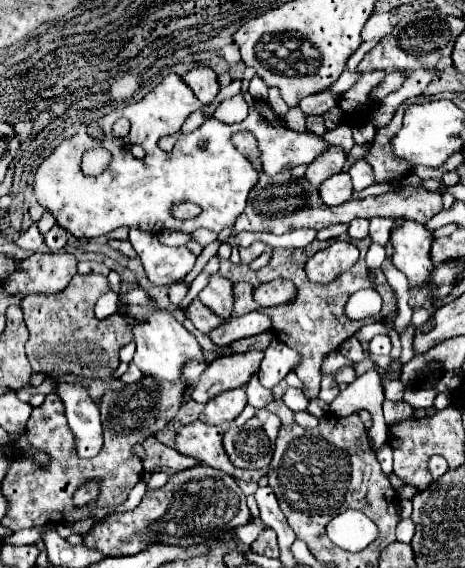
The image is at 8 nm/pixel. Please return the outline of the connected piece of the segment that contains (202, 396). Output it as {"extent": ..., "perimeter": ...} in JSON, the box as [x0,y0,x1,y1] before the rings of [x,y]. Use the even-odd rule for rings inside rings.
{"extent":[192,351,264,403],"perimeter":[[[248,351],[240,355],[224,355],[210,365],[210,383],[200,383],[192,391],[196,403],[208,403],[222,391],[244,387],[264,359],[264,351]]]}

